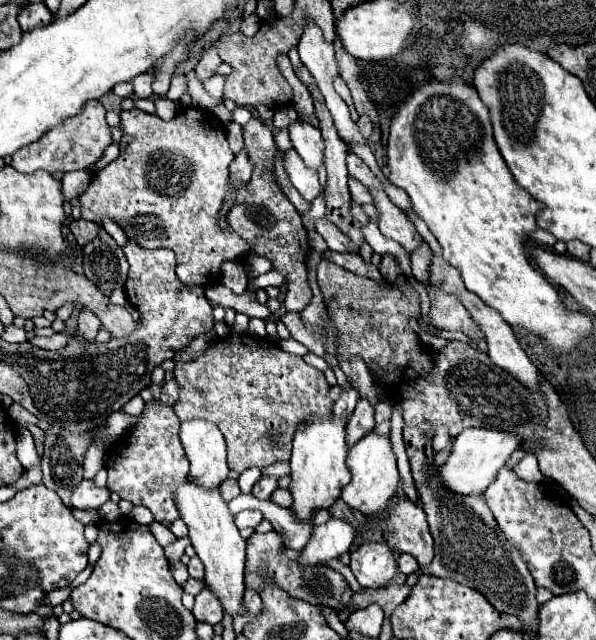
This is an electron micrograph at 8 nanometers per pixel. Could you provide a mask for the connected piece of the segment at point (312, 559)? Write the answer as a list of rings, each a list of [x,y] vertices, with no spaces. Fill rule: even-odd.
[[[332,517],[326,521],[326,525],[314,527],[312,541],[304,547],[302,557],[298,561],[302,565],[326,563],[328,559],[340,557],[342,553],[350,551],[354,537],[356,537],[356,531],[346,519]]]

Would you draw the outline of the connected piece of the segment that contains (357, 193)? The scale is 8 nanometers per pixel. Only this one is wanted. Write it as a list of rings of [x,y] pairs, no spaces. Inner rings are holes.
[[[350,177],[348,179],[348,185],[350,185],[350,195],[352,195],[352,201],[354,203],[372,203],[370,191],[360,181],[356,181],[354,177]]]

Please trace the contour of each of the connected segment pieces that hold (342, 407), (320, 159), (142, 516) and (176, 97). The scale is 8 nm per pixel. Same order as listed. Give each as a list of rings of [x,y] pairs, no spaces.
[[[348,381],[342,387],[342,395],[340,399],[334,403],[334,413],[348,413],[348,417],[352,415],[352,409],[356,407],[356,401],[360,399],[360,393],[356,391],[356,387]]]
[[[296,121],[290,125],[290,139],[306,167],[318,171],[324,165],[324,139],[320,129],[312,127],[310,123]]]
[[[134,507],[134,509],[128,513],[128,517],[130,517],[132,521],[136,521],[136,523],[142,523],[142,525],[150,525],[150,523],[154,521],[152,513],[150,513],[146,507]]]
[[[174,75],[172,77],[172,83],[170,83],[170,89],[166,93],[166,97],[170,101],[180,101],[180,97],[188,93],[188,83],[186,83],[186,75]]]

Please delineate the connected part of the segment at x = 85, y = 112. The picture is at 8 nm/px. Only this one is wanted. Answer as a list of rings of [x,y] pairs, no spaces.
[[[86,101],[86,105],[82,107],[82,111],[78,115],[64,119],[58,127],[44,133],[32,145],[18,149],[12,155],[12,167],[20,173],[32,173],[38,169],[44,169],[50,173],[88,169],[104,155],[104,151],[110,143],[112,143],[112,131],[106,121],[106,109],[102,107],[100,101]]]

